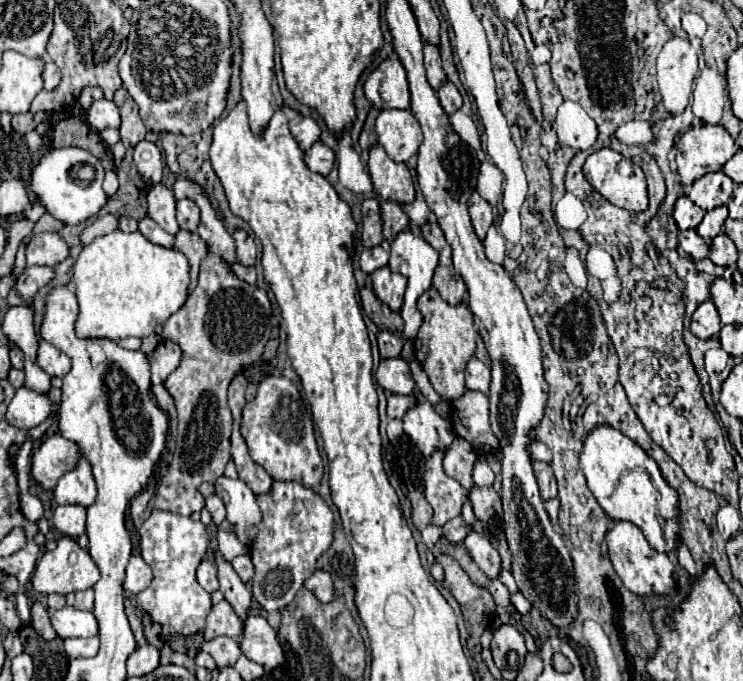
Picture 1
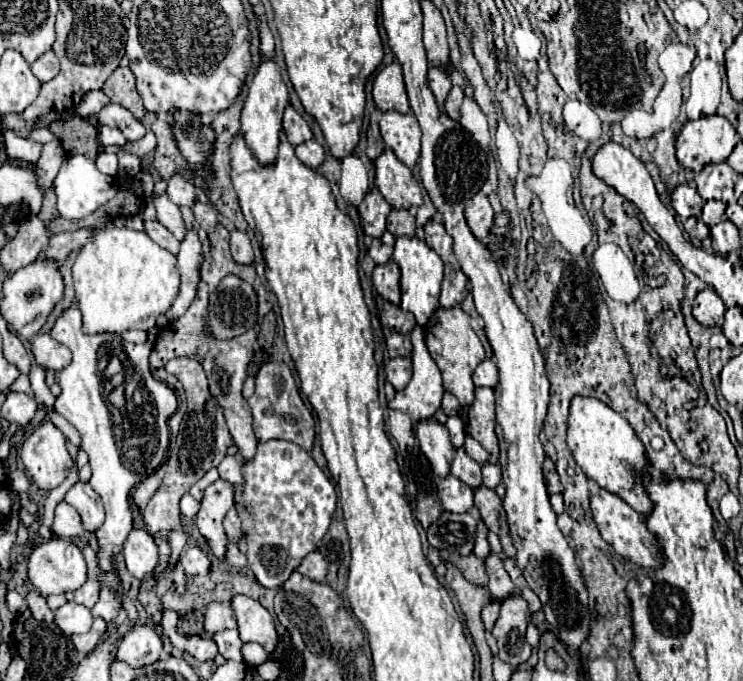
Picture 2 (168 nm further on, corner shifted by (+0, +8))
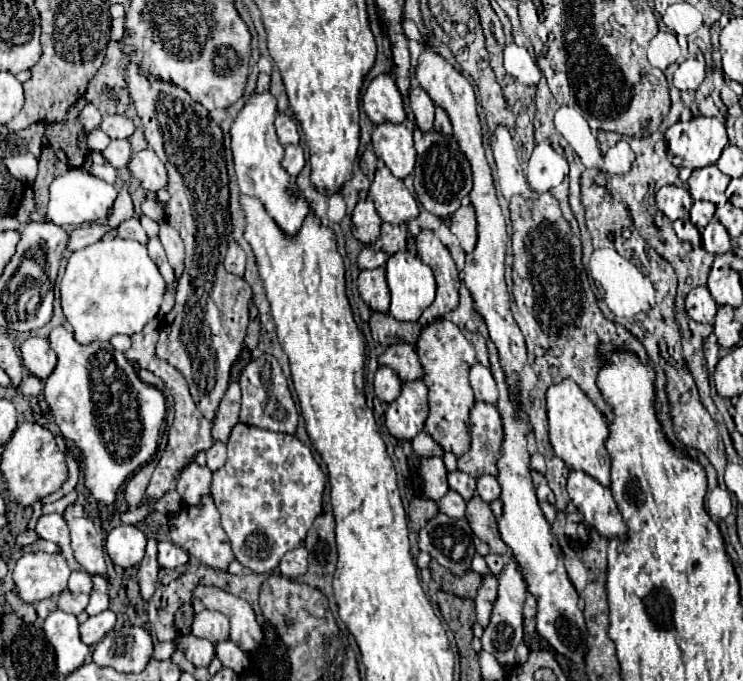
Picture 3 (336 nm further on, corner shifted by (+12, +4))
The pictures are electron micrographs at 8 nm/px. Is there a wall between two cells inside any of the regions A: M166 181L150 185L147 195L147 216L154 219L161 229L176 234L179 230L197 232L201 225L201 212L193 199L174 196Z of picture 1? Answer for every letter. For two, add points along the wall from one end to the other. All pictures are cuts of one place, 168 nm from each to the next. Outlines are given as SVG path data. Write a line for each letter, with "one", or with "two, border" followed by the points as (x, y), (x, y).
A: two, border (178, 197), (175, 205), (175, 217), (179, 229)

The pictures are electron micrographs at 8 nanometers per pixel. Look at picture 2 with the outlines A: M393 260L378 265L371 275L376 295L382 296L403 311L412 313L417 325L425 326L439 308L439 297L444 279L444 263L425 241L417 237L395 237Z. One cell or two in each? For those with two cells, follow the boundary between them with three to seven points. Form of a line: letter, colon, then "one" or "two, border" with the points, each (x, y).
A: two, border (394, 260), (399, 269), (400, 305)

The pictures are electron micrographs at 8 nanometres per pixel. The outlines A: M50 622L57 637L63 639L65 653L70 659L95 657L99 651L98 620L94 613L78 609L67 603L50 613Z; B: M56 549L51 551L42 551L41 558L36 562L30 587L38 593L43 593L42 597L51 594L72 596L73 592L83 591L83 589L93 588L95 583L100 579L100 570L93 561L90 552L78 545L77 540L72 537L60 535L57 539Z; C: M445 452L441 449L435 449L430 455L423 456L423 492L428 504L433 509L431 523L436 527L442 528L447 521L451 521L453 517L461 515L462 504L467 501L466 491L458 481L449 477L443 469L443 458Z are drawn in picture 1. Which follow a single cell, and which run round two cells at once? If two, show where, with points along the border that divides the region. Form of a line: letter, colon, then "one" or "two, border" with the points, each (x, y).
A: two, border (96, 636), (69, 637), (63, 640)
B: one
C: one

